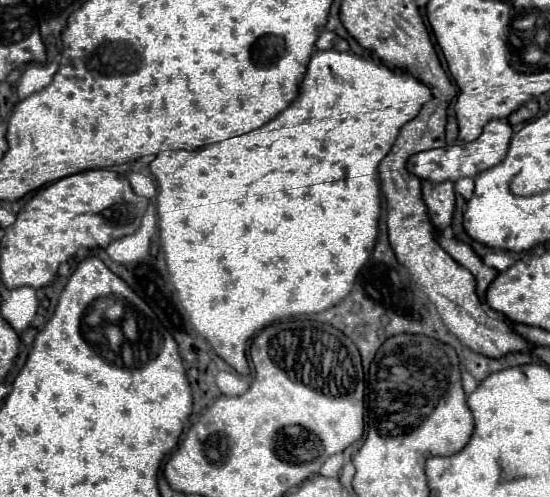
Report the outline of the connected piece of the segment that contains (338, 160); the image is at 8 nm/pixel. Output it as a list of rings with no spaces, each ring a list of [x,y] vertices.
[[[316,51],[308,63],[308,71],[300,85],[300,95],[296,101],[282,111],[276,119],[268,121],[260,129],[254,129],[250,133],[202,147],[202,149],[180,149],[180,151],[162,151],[158,157],[150,163],[150,171],[158,181],[158,225],[160,225],[160,239],[162,249],[166,255],[168,271],[172,277],[172,283],[178,291],[178,297],[184,305],[184,309],[190,315],[190,321],[194,329],[212,345],[212,349],[240,375],[248,375],[248,361],[246,361],[246,343],[252,335],[256,335],[260,329],[270,325],[272,321],[278,321],[282,317],[294,317],[294,315],[312,315],[320,313],[324,309],[334,307],[340,303],[352,290],[364,263],[370,257],[370,251],[374,249],[376,235],[378,235],[378,217],[380,217],[380,183],[378,183],[378,163],[388,155],[392,149],[400,129],[404,123],[412,121],[420,107],[432,99],[430,89],[420,83],[418,79],[404,75],[402,71],[390,71],[381,62],[374,62],[370,57],[340,53],[340,51]]]

